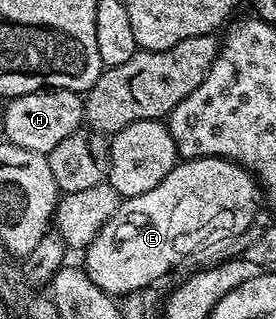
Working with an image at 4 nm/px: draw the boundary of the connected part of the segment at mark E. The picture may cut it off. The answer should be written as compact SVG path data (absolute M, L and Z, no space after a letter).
M190 158L188 160L178 161L177 166L171 172L167 172L167 176L159 184L155 184L155 188L151 188L151 192L143 192L143 196L135 196L122 201L120 208L115 212L115 216L111 216L111 220L107 220L107 224L103 224L103 228L91 240L89 246L84 247L85 262L83 269L87 276L112 296L124 296L137 291L144 291L149 288L153 281L159 276L163 276L168 270L172 269L177 262L183 260L191 252L195 252L200 246L207 245L211 241L223 240L224 237L233 237L236 234L242 234L250 229L251 224L257 218L257 194L259 198L259 183L250 174L245 167L240 166L237 162L232 162L229 158Z

